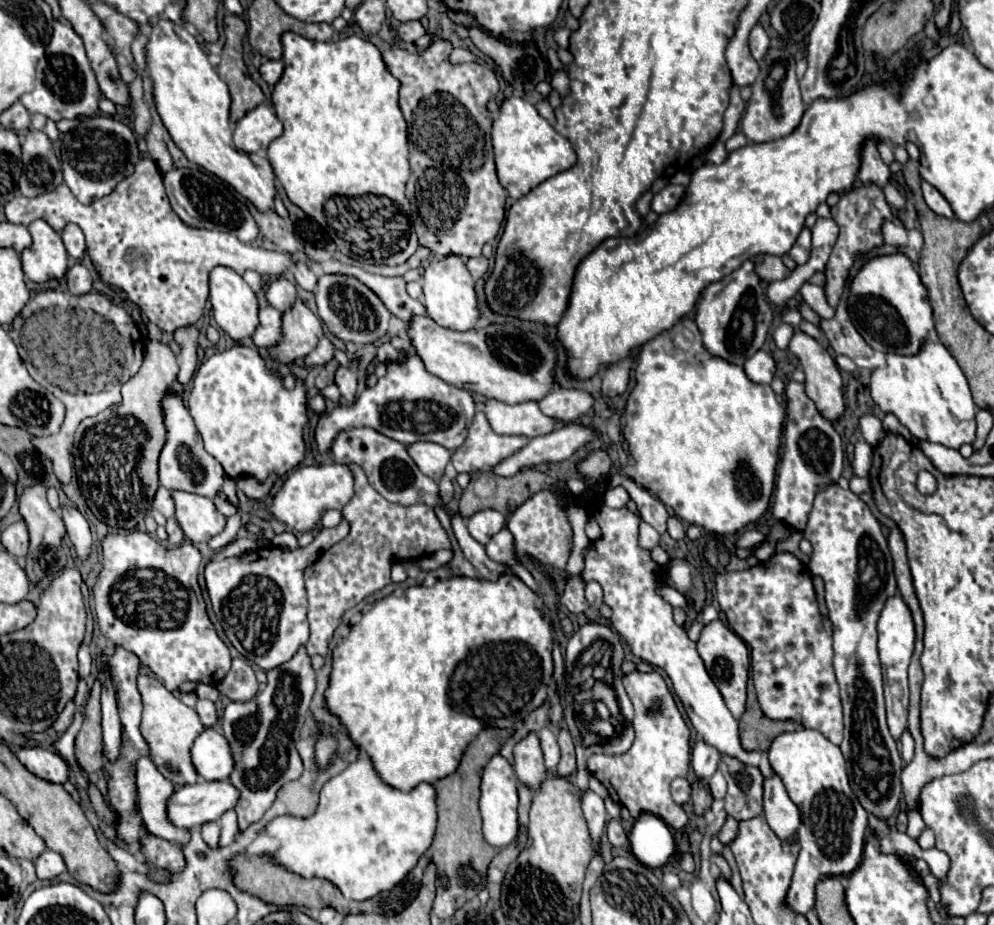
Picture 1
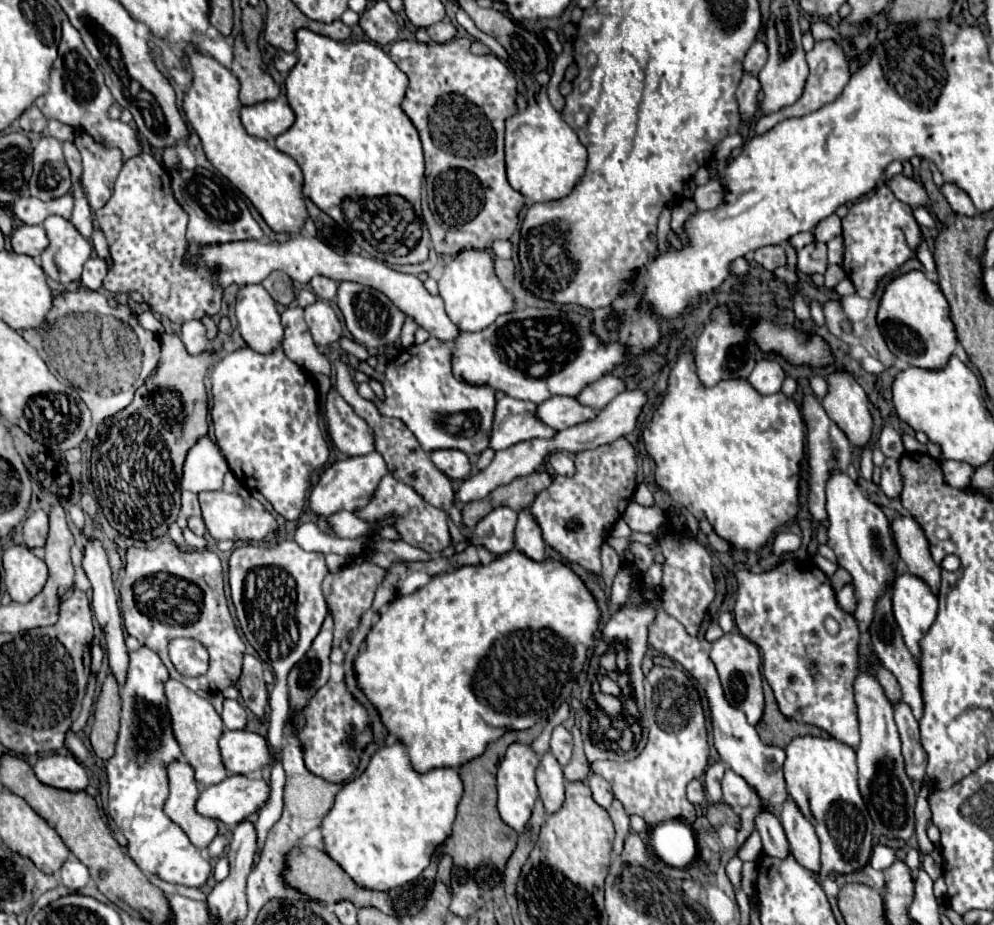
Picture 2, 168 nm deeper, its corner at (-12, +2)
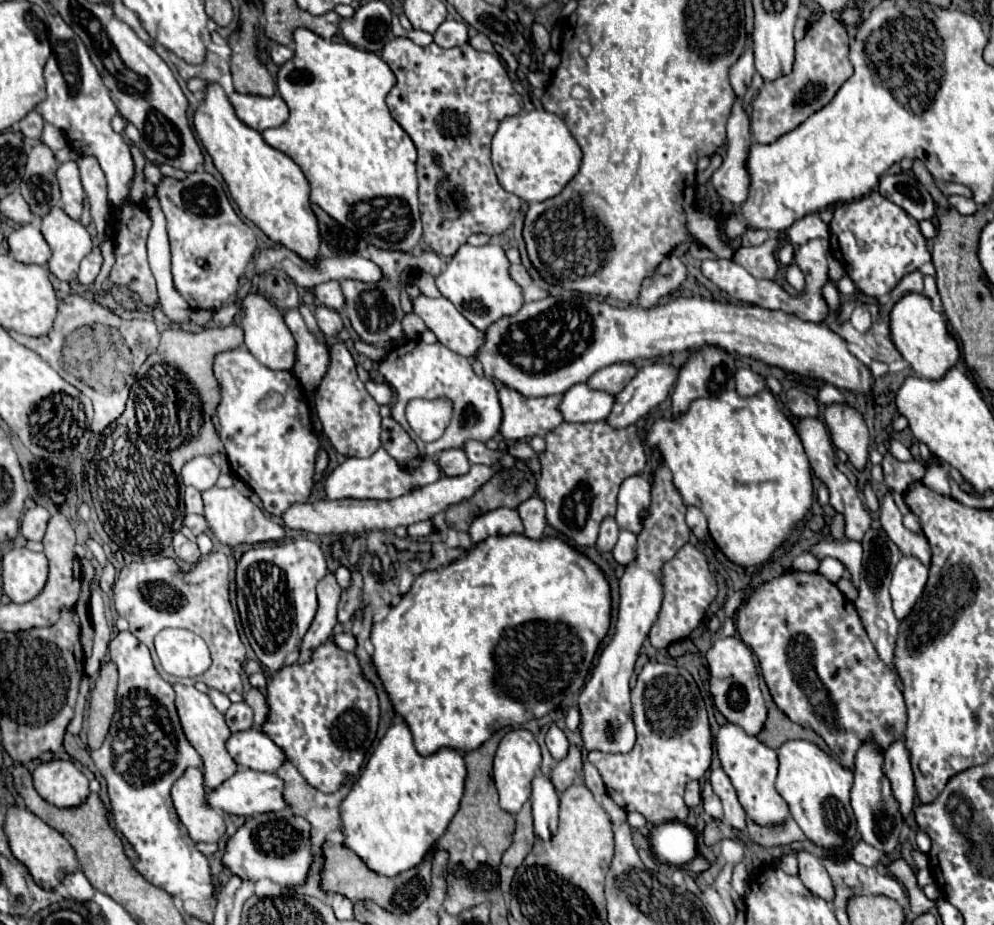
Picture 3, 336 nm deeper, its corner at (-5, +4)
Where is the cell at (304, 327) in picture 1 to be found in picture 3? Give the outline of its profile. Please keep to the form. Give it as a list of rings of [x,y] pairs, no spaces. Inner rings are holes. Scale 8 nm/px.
[[[317,305],[315,311],[313,311],[315,319],[317,319],[317,325],[319,329],[327,335],[327,337],[335,337],[341,329],[343,329],[343,321],[339,317],[337,311],[325,307],[325,305]]]

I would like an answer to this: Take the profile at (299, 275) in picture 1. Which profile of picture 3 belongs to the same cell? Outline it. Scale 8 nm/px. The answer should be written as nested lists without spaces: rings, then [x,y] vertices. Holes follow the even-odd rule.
[[[327,281],[327,283],[319,283],[317,287],[313,287],[315,299],[317,303],[331,307],[335,311],[343,311],[343,293],[337,281]]]

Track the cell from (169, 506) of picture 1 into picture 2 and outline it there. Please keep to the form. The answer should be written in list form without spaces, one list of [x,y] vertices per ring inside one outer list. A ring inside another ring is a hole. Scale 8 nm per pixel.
[[[182,491],[182,511],[184,517],[192,517],[192,515],[200,515],[200,503],[198,503],[198,495],[192,491]]]

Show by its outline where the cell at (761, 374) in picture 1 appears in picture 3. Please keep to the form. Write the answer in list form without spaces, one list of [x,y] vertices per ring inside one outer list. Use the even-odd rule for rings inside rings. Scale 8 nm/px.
[[[739,369],[737,375],[735,375],[735,383],[737,383],[737,393],[741,397],[753,397],[759,391],[767,389],[765,377],[755,373],[755,371],[751,371],[751,369]]]

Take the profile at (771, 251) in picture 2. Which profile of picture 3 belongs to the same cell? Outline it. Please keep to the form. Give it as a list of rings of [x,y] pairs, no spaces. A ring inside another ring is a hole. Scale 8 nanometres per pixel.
[[[749,229],[741,237],[741,243],[743,243],[743,247],[757,247],[757,245],[765,243],[767,239],[769,239],[769,233],[767,231],[753,231],[753,229]]]

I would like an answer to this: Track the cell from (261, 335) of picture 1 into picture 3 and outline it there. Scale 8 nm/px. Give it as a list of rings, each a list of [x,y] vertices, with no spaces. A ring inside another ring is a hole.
[[[289,309],[285,313],[285,325],[295,337],[293,375],[301,381],[305,391],[311,391],[321,383],[329,367],[329,349],[325,345],[319,345],[307,331],[299,309]]]

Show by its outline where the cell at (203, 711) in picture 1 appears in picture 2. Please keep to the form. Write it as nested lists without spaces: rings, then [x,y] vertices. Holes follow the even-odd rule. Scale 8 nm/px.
[[[224,701],[224,711],[222,711],[222,721],[228,729],[244,729],[246,727],[246,707],[240,701]]]

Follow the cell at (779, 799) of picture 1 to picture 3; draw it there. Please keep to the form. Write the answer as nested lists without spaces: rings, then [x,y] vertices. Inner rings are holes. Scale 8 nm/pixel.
[[[797,851],[795,857],[799,861],[799,877],[805,883],[805,887],[811,893],[815,893],[817,897],[821,897],[821,899],[825,899],[825,901],[831,903],[835,891],[833,891],[831,877],[825,871],[823,863],[815,855],[811,855],[807,851]]]

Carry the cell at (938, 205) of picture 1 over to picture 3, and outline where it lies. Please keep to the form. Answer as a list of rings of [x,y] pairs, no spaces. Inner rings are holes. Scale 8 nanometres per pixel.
[[[949,195],[949,205],[955,207],[961,215],[973,215],[977,211],[975,207],[975,201],[969,199],[969,197],[963,197],[963,195]]]

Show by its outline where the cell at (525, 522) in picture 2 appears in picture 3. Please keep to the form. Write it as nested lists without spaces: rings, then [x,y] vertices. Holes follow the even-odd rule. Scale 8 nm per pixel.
[[[533,495],[531,499],[527,499],[525,503],[521,503],[521,507],[517,507],[523,527],[525,527],[525,537],[529,539],[541,539],[543,537],[543,529],[545,529],[545,505],[543,501]]]

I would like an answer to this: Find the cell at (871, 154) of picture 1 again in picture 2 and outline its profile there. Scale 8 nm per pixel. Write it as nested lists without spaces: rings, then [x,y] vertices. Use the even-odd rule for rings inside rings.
[[[896,175],[890,181],[890,189],[892,193],[906,205],[910,205],[912,209],[916,207],[926,207],[928,203],[928,193],[922,185],[918,185],[914,179],[908,179],[904,175]]]

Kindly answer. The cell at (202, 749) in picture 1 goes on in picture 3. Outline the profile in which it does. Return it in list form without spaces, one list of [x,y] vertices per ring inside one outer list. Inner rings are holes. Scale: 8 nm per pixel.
[[[257,729],[233,733],[225,747],[239,767],[249,767],[255,771],[275,773],[279,765],[287,761],[285,753],[263,731]]]

